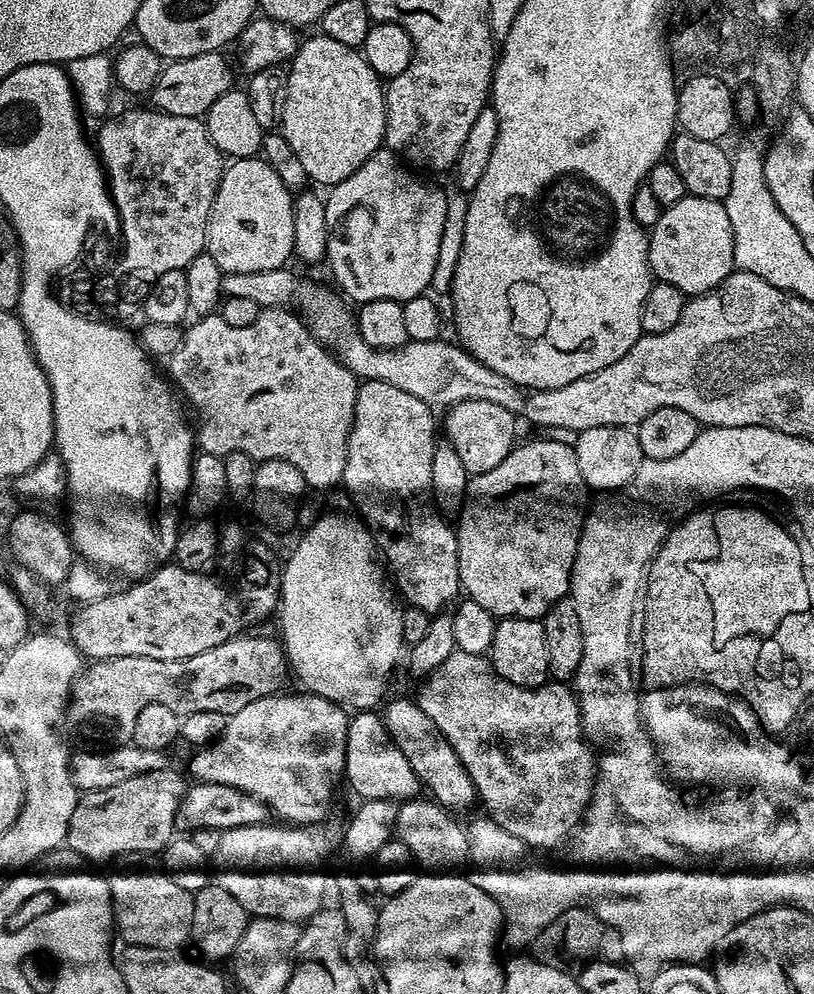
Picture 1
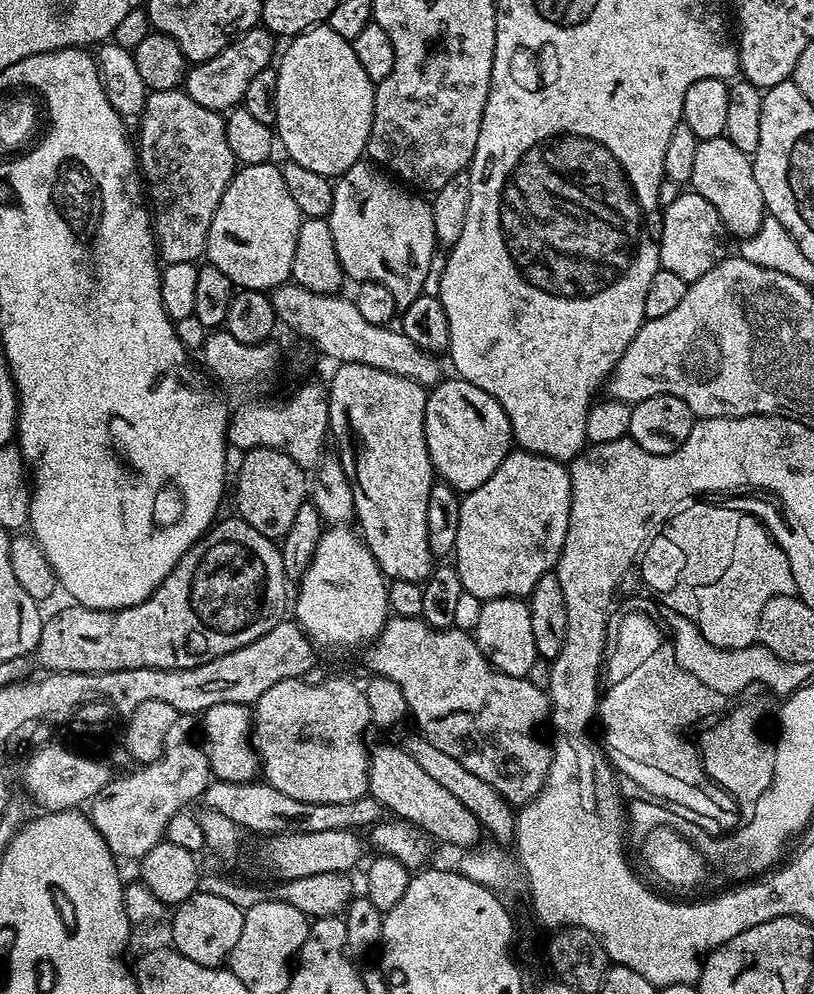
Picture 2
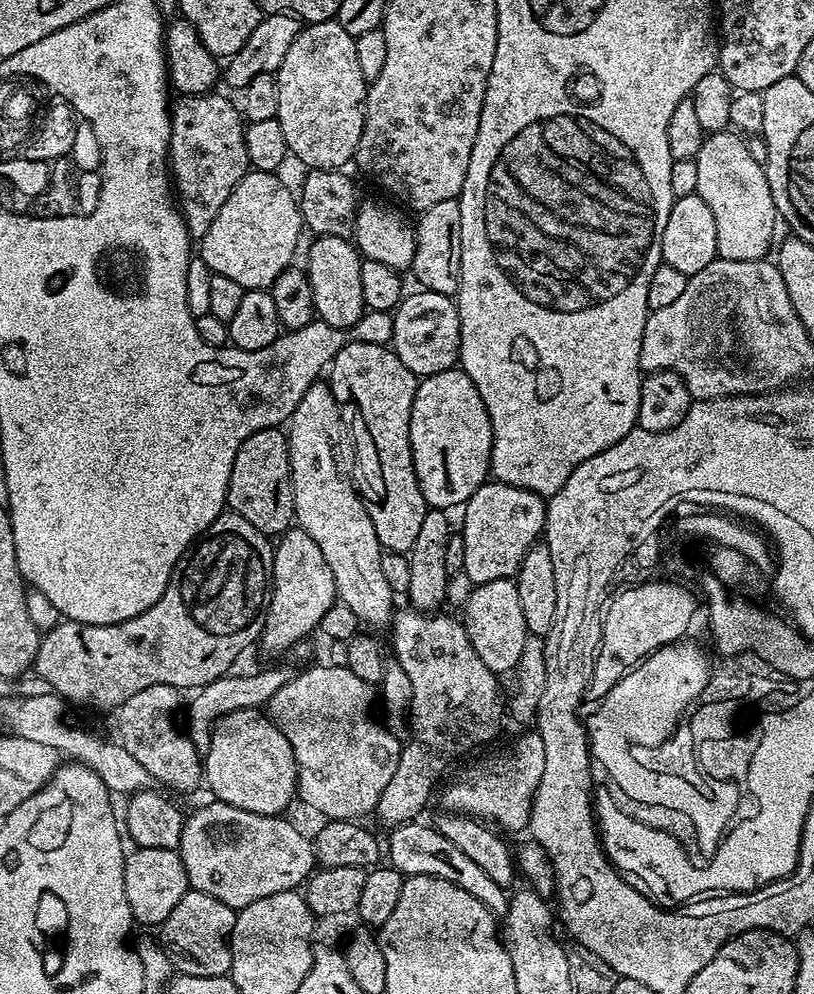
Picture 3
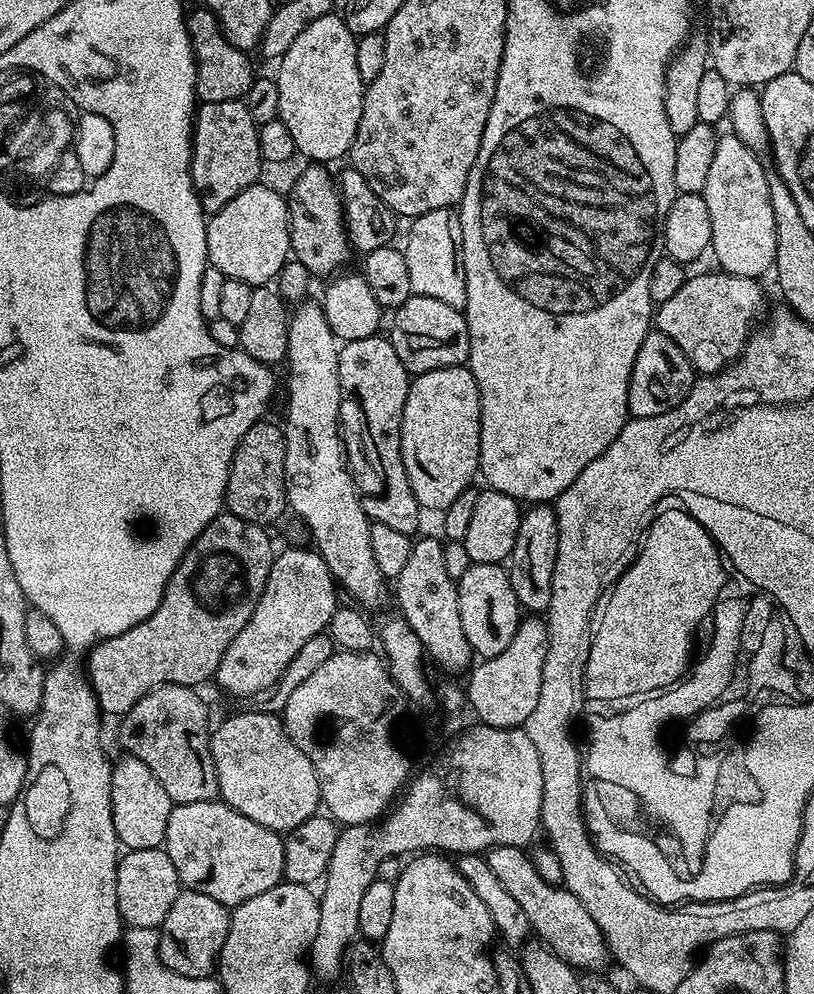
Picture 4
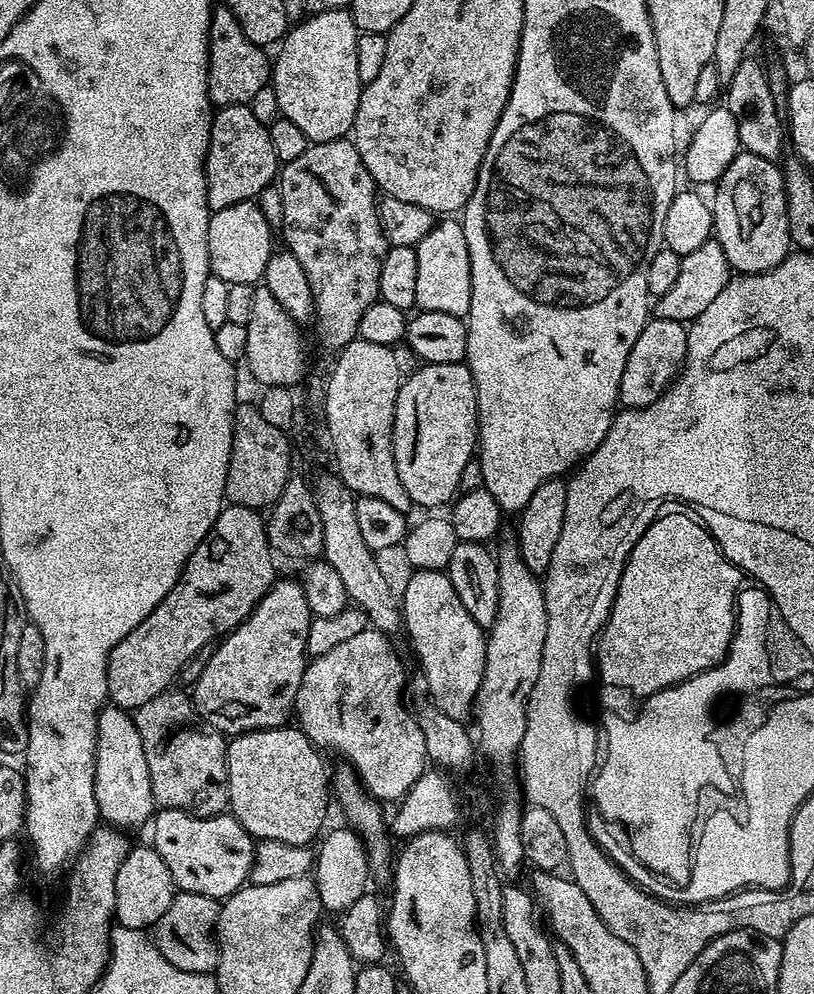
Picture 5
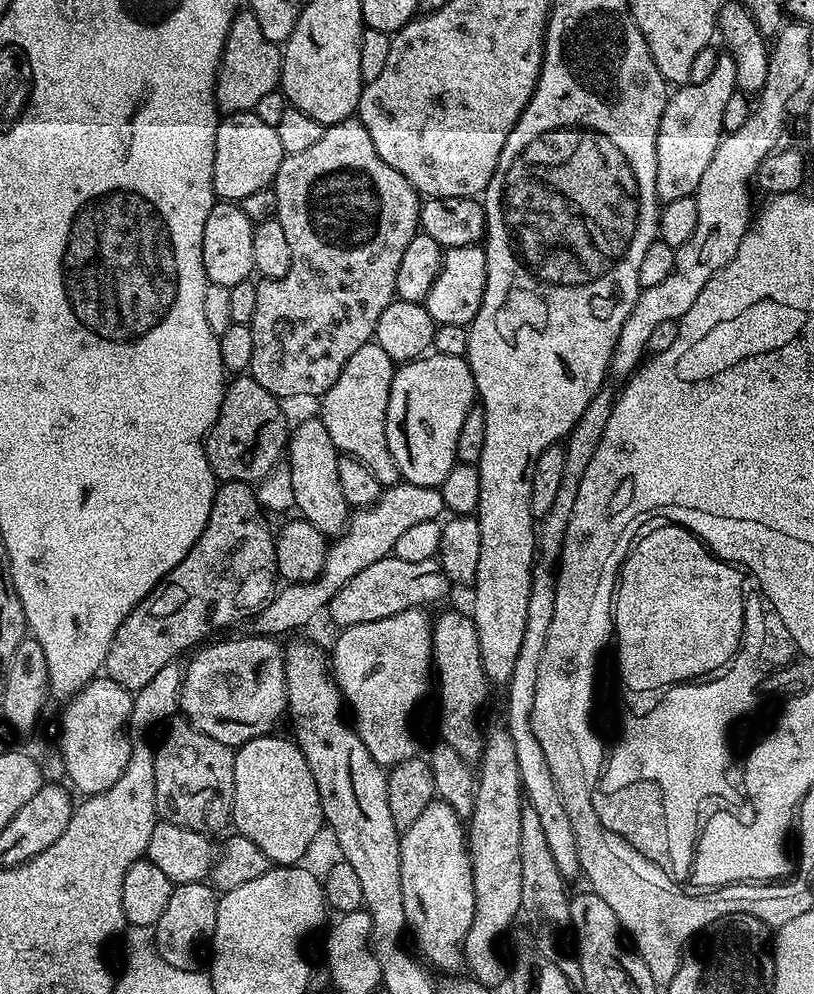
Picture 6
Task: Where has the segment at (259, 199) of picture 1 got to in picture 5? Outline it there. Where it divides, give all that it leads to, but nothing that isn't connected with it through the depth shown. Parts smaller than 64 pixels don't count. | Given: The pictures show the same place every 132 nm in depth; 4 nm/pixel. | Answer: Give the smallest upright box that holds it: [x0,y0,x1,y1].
[208,200,272,285]

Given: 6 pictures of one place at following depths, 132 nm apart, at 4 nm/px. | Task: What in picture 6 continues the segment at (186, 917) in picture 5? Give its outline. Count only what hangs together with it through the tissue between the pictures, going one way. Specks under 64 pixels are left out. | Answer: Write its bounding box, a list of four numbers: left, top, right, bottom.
[153,882,218,971]

